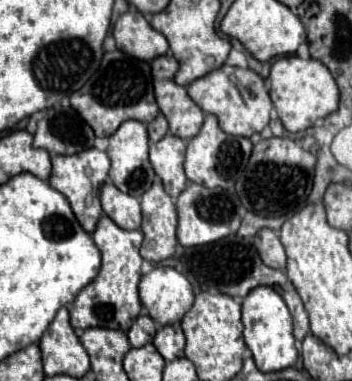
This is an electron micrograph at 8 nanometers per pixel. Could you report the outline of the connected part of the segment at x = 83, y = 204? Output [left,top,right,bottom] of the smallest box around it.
[49,149,111,233]

